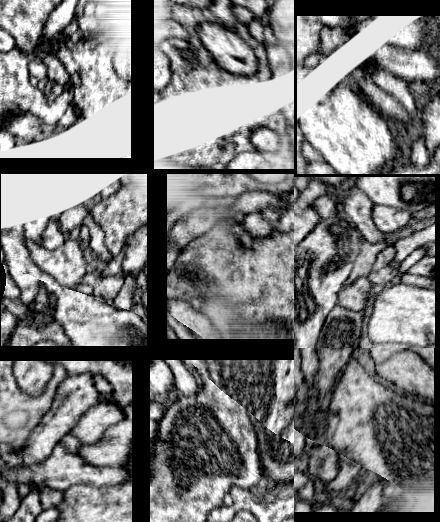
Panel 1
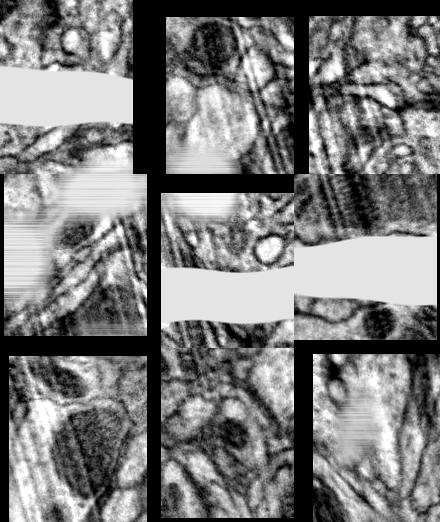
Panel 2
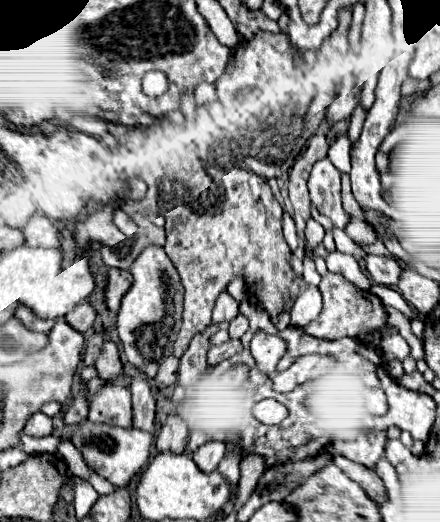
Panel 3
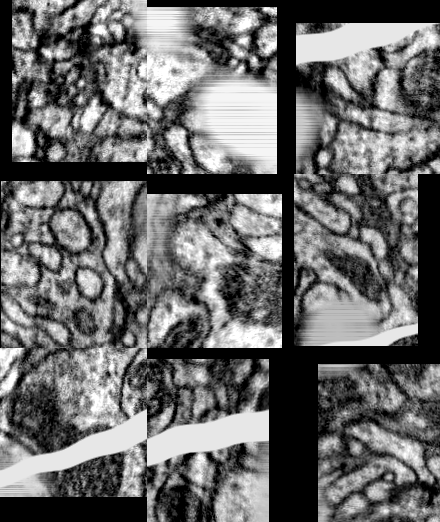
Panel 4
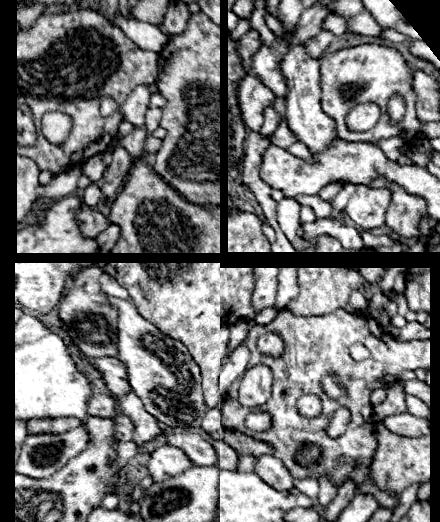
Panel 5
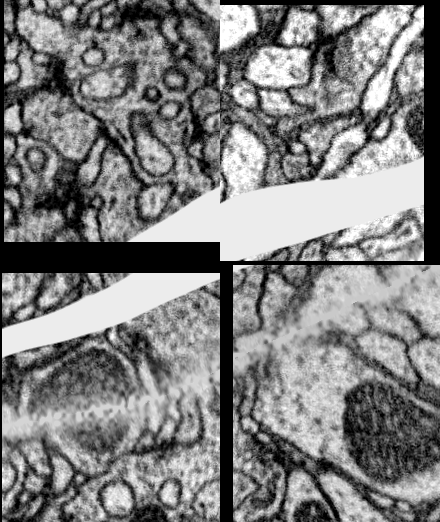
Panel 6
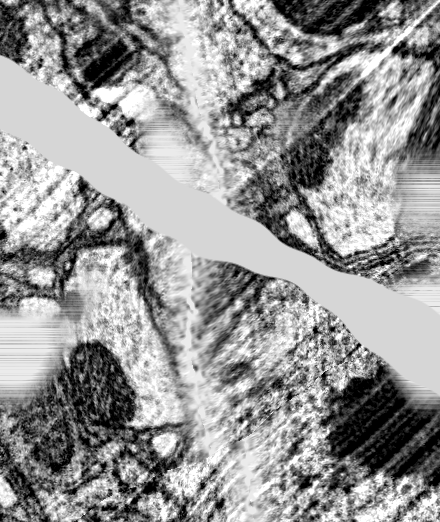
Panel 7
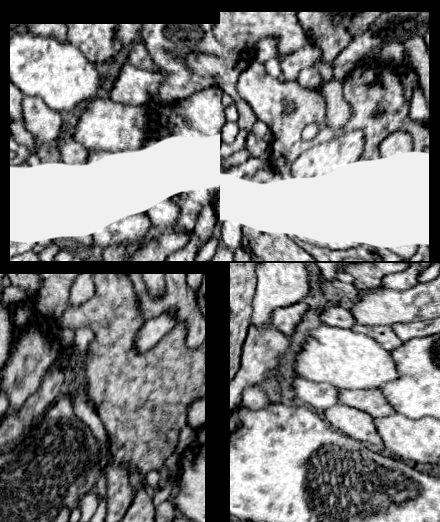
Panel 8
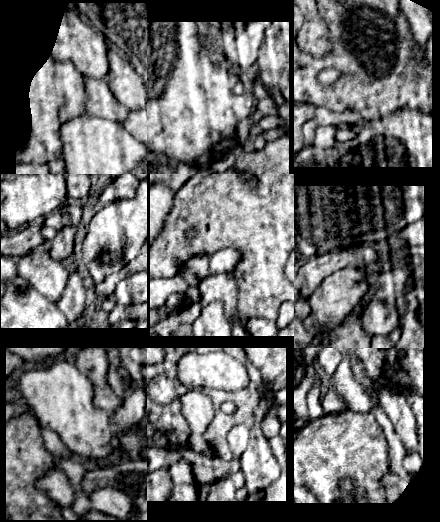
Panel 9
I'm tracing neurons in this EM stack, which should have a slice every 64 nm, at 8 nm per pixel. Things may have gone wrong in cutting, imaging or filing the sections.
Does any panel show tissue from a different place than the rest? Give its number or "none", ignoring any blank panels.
7

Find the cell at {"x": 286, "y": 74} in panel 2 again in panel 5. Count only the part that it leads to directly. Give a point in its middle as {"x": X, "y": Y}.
{"x": 123, "y": 429}

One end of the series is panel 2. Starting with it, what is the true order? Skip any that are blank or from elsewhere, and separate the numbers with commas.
2, 4, 1, 5, 3, 9, 8, 6

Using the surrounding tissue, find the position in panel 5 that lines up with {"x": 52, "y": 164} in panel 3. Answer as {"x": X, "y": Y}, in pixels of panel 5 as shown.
{"x": 41, "y": 239}

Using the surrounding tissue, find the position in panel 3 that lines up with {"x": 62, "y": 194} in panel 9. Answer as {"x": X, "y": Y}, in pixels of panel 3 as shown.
{"x": 79, "y": 334}

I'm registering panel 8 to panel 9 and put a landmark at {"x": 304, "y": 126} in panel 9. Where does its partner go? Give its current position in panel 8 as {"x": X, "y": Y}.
{"x": 111, "y": 502}

